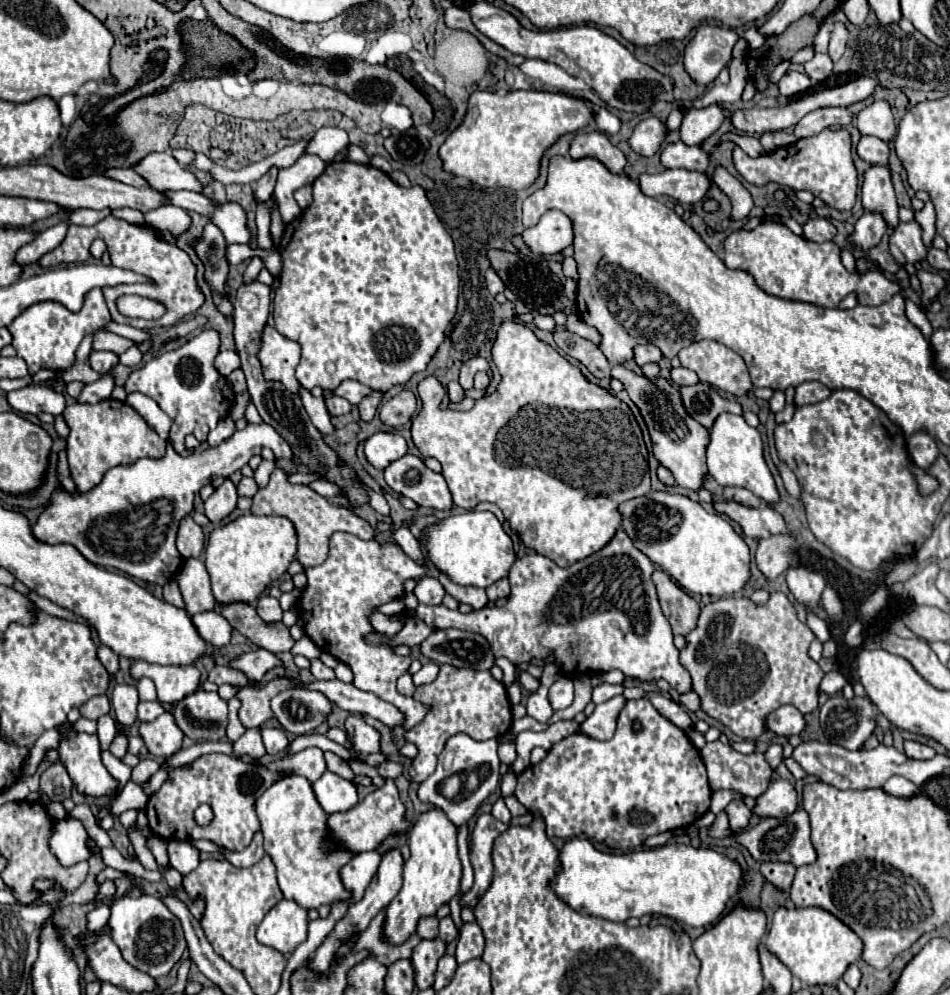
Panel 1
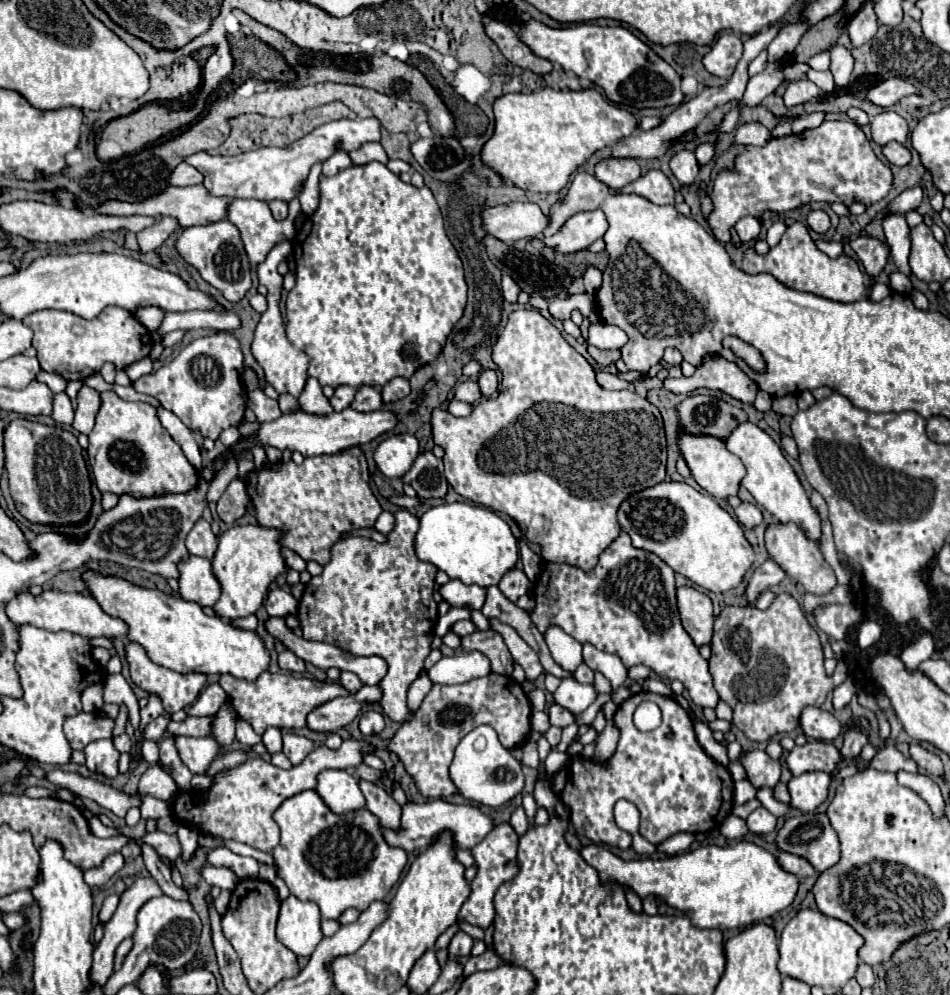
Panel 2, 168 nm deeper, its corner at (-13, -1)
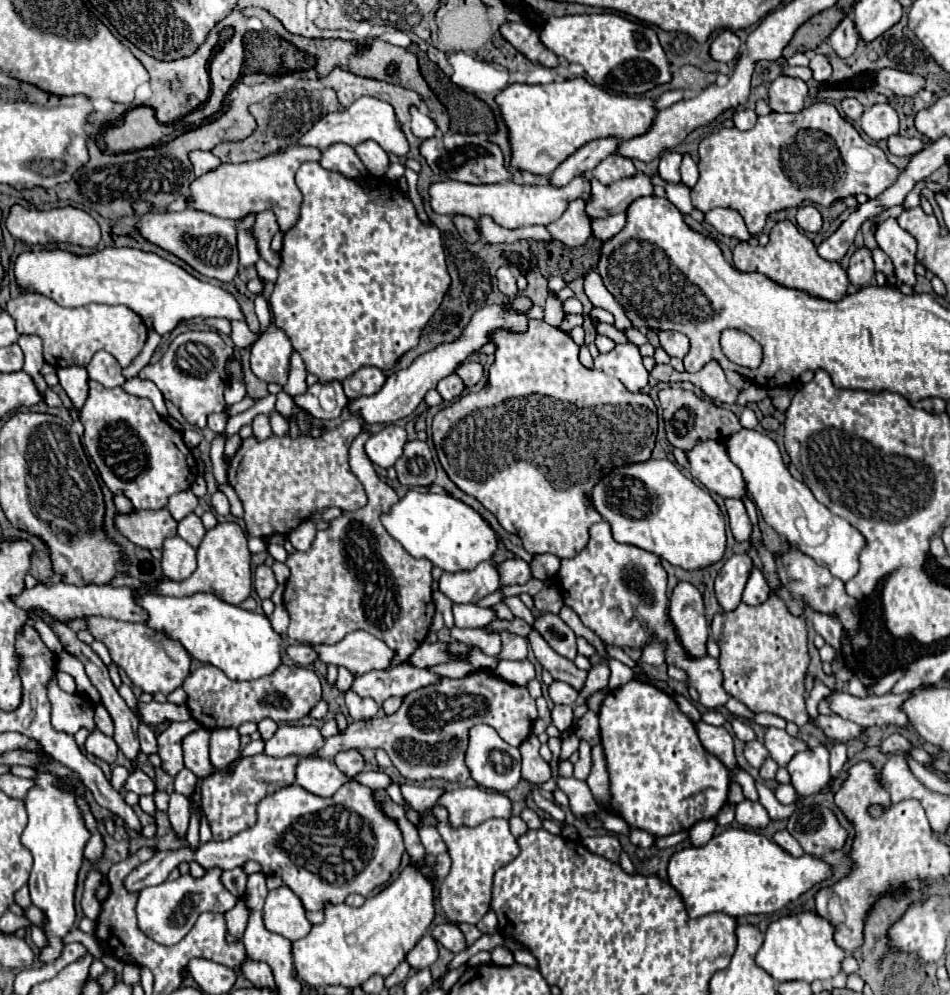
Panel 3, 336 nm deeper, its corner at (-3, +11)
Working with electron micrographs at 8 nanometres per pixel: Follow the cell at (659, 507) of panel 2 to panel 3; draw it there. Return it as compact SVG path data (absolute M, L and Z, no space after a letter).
M646 460L614 468L594 492L592 504L612 526L616 542L648 550L672 566L700 570L716 564L726 550L726 520L708 490L686 478L668 460Z

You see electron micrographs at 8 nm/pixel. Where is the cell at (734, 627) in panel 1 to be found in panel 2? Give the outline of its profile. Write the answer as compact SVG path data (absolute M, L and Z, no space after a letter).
M778 594L776 600L772 602L772 606L768 610L758 610L756 606L744 606L744 608L738 608L738 606L726 606L720 616L716 618L714 622L714 636L712 636L712 658L710 658L710 672L712 672L712 678L714 678L714 688L718 692L718 696L728 702L734 710L734 720L732 724L736 728L740 728L750 740L754 742L768 742L770 738L774 738L776 734L788 734L788 732L794 732L800 728L800 714L806 706L822 706L822 702L826 700L826 694L830 690L834 690L836 686L840 686L846 678L848 678L848 672L846 664L843 661L837 663L837 667L832 676L828 676L824 672L824 654L822 654L822 644L820 644L820 638L816 634L816 630L808 624L806 616L802 614L802 607L790 594Z

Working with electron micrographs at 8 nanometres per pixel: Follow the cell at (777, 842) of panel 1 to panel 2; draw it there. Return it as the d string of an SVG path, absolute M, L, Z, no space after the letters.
M800 814L786 818L776 838L784 852L804 856L818 872L840 860L840 844L826 814Z

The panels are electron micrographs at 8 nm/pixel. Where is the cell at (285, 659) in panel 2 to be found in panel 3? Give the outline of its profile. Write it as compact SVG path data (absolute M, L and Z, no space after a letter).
M290 644L286 648L286 656L294 664L300 664L300 666L308 666L308 664L312 664L316 660L316 652L308 644Z

